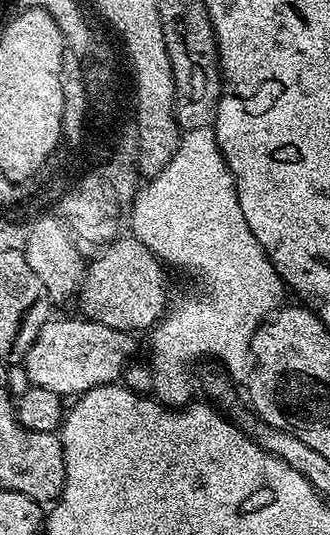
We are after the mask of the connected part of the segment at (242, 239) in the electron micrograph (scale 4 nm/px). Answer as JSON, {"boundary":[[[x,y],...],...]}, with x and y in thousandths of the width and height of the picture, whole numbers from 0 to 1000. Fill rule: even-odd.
{"boundary":[[[609,236],[606,241],[548,250],[533,286],[509,301],[509,308],[421,348],[391,422],[403,445],[445,458],[479,484],[506,493],[564,495],[594,521],[588,544],[545,553],[530,564],[524,561],[452,621],[448,684],[464,701],[464,744],[503,761],[530,764],[573,755],[588,738],[570,712],[570,690],[582,675],[600,673],[612,664],[673,675],[703,703],[742,707],[761,680],[764,630],[788,604],[858,572],[855,557],[873,551],[873,538],[800,473],[797,460],[767,441],[764,428],[752,428],[752,413],[739,407],[715,361],[709,327],[664,282],[645,236]]]}

